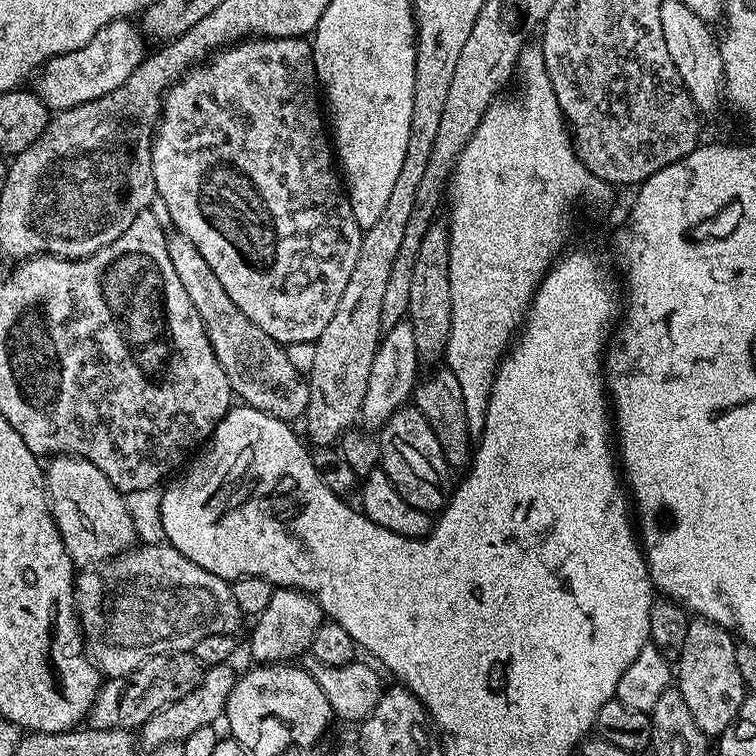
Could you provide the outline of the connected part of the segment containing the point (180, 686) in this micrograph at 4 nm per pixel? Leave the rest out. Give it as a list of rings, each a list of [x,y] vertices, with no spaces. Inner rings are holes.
[[[187,651],[171,652],[165,656],[150,658],[150,662],[146,662],[139,670],[133,672],[127,683],[123,685],[124,693],[121,694],[116,709],[100,707],[95,709],[97,710],[95,723],[100,726],[115,725],[125,730],[143,729],[144,723],[154,718],[154,714],[178,702],[178,698],[186,698],[190,690],[197,688],[200,685],[201,675],[202,667],[200,668],[199,662]]]

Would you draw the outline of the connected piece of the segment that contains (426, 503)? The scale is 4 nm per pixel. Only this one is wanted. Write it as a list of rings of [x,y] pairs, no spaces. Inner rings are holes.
[[[403,406],[397,409],[395,413],[387,417],[386,423],[382,429],[383,435],[392,436],[384,444],[384,460],[382,456],[382,471],[390,478],[392,487],[395,488],[396,494],[401,496],[402,499],[406,501],[410,506],[414,506],[420,512],[426,512],[429,514],[439,513],[443,509],[444,505],[447,504],[448,498],[450,495],[450,484],[448,488],[448,465],[450,465],[450,460],[445,456],[443,446],[440,442],[439,436],[434,431],[434,424],[427,417],[424,416],[424,413],[421,412],[416,406]]]

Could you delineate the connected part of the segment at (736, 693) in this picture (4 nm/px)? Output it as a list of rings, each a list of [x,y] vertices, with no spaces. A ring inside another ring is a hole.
[[[692,618],[688,622],[688,633],[683,644],[679,645],[680,665],[674,668],[674,684],[686,700],[687,709],[692,713],[694,722],[708,738],[718,738],[740,715],[740,707],[746,695],[742,673],[738,671],[736,657],[737,641],[727,628],[718,626],[712,620]]]

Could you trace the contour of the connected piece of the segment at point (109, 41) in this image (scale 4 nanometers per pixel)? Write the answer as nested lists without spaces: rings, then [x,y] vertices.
[[[120,19],[108,23],[98,30],[83,48],[50,59],[41,73],[42,76],[45,72],[38,89],[40,99],[49,109],[57,112],[76,108],[87,101],[112,93],[114,89],[126,82],[126,74],[130,72],[132,44],[136,42],[134,42],[130,21]]]

